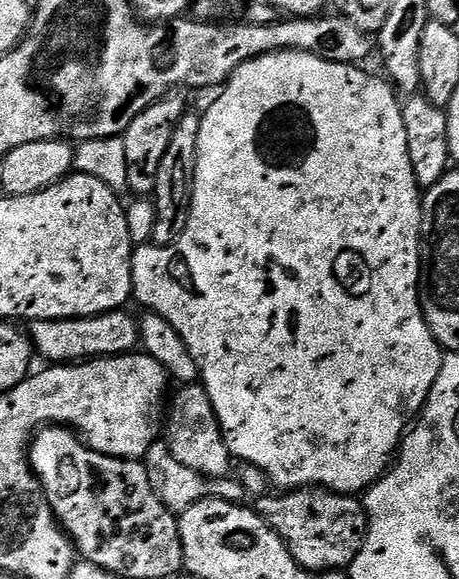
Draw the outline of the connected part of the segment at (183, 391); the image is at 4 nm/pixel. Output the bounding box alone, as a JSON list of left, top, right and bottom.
[164,385,232,479]

